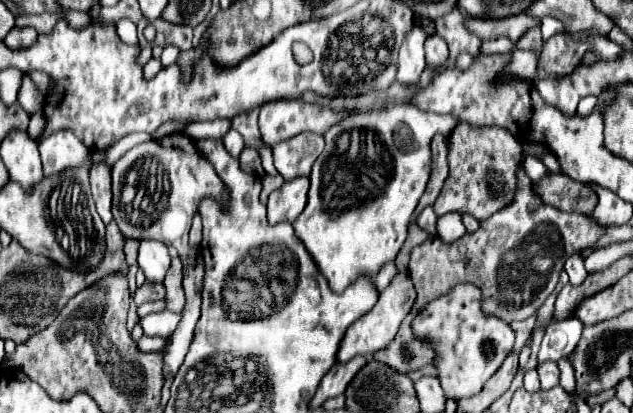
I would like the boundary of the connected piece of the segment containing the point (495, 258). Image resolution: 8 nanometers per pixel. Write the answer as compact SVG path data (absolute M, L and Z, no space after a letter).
M519 168L519 190L515 200L481 222L475 234L465 234L453 244L445 244L437 236L429 236L423 244L413 248L409 274L417 288L417 302L401 324L393 342L387 348L375 352L373 358L401 374L433 366L437 352L429 340L423 342L423 338L415 338L411 322L423 306L441 294L447 294L457 284L469 282L481 290L481 310L487 316L513 322L537 314L543 300L553 292L565 260L571 254L593 246L601 234L603 228L597 226L589 216L561 212L535 196L531 178L523 172L523 168Z

